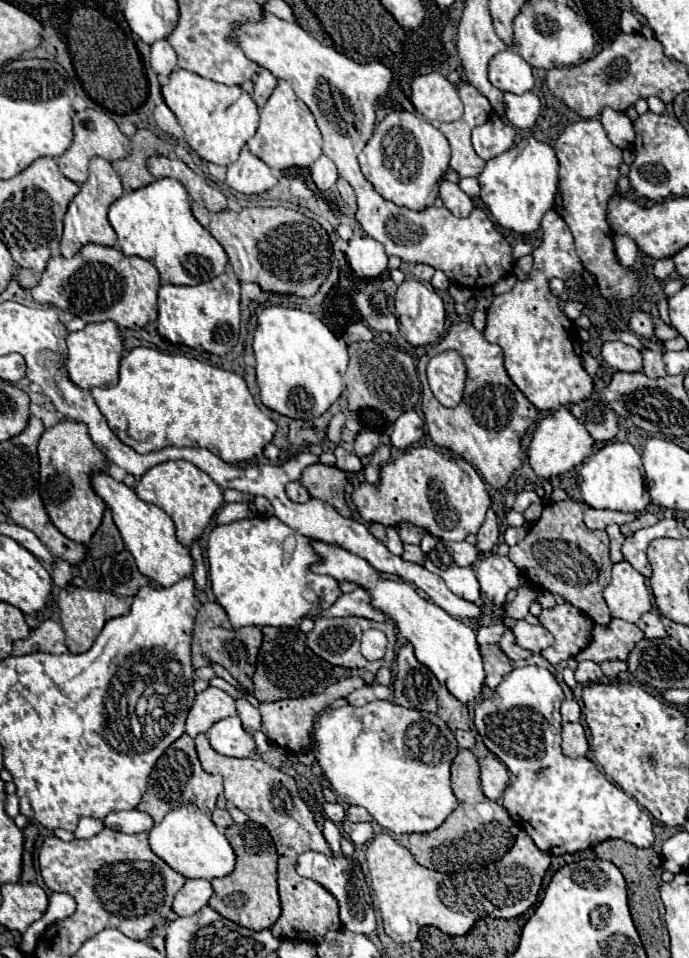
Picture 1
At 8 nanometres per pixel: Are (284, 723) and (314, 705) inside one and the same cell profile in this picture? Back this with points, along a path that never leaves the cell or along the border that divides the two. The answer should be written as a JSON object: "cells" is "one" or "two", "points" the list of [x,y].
{"cells":"one","points":[[305,707]]}

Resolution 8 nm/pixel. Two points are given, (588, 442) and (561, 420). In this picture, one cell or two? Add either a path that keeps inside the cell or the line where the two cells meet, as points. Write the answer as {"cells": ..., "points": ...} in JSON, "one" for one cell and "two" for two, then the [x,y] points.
{"cells":"one","points":[[574,430]]}

